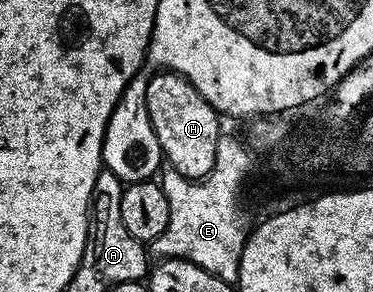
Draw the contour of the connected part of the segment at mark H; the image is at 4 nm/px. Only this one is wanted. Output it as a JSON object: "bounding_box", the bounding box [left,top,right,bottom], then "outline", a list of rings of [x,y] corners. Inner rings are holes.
{"bounding_box":[145,70,220,180],"outline":[[[170,70],[156,73],[148,82],[145,104],[160,143],[162,159],[169,165],[170,171],[190,180],[201,180],[207,176],[217,158],[220,113],[187,81],[187,77]]]}

